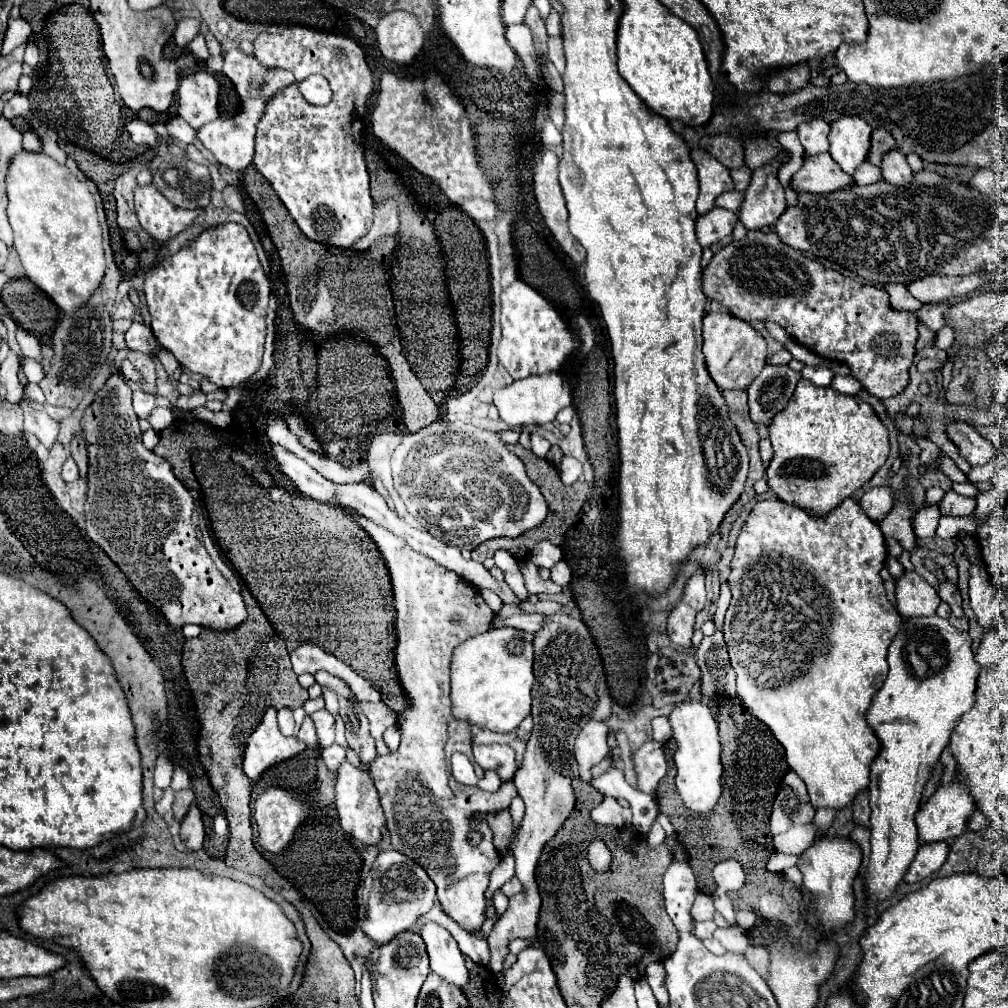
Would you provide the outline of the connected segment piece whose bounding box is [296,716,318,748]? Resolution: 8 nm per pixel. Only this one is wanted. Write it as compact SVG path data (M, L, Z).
M310 716L304 718L298 734L296 734L300 740L306 740L306 746L308 748L318 748L318 738L316 738L316 728L314 728L314 722L310 720Z

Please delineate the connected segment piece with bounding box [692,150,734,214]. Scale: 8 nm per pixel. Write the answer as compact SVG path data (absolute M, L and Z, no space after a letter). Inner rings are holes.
M692 150L692 160L698 166L698 182L700 182L700 196L696 208L698 214L704 214L714 208L714 198L722 192L730 192L734 184L730 178L730 170L724 168L706 150Z

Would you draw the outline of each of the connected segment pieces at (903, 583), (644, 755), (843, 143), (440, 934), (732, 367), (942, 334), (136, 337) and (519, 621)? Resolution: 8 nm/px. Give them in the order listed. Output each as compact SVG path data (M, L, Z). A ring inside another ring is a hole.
M906 572L896 580L896 608L902 618L934 616L940 602L938 592L916 572Z
M650 740L632 752L632 764L636 770L638 790L644 794L656 794L656 786L660 778L666 774L666 758L662 744Z
M844 116L830 126L830 156L846 174L854 176L858 166L868 160L872 128L854 116Z
M432 922L422 926L420 936L430 956L430 970L440 978L444 978L446 982L454 984L456 988L464 990L470 974L466 968L466 956L458 948L454 936L446 928Z
M708 312L704 316L704 356L708 372L720 390L742 390L762 372L766 364L766 340L748 322L720 312Z
M944 326L937 333L936 347L946 351L951 347L954 338L955 338L954 329L949 326Z
M134 322L128 332L126 332L126 346L130 350L138 350L142 354L156 354L156 352L162 352L164 348L158 344L156 336L152 334L150 328L144 326L144 322Z
M518 614L508 620L498 620L494 618L494 626L514 626L518 630L526 630L530 634L540 632L546 622L546 614Z

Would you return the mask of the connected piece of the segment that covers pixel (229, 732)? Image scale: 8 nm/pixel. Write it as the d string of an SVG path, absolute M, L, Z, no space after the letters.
M242 590L242 598L248 610L248 618L234 630L212 630L202 628L198 638L186 639L182 652L182 666L186 680L190 684L198 720L202 724L200 732L200 758L204 768L208 770L210 782L220 796L220 804L226 812L230 826L230 842L226 850L226 864L260 876L272 890L290 900L302 914L306 924L306 934L312 942L312 954L308 960L308 968L350 968L342 950L336 942L328 938L328 934L318 926L312 918L310 910L302 906L300 894L288 884L278 872L268 864L252 842L252 826L250 826L250 794L252 782L242 770L242 750L244 740L252 734L252 728L260 722L264 708L268 704L282 708L298 708L308 700L308 692L298 684L298 676L292 670L290 656L284 640L274 632L268 618L260 610L258 602L252 598L248 590Z

